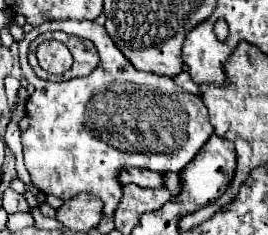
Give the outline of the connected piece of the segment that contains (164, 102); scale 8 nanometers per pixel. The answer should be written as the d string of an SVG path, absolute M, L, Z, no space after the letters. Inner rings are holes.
M46 21L40 27L34 27L30 33L26 33L18 45L20 45L22 73L36 87L34 95L28 97L26 101L30 129L22 133L24 163L32 177L32 183L46 195L56 195L62 201L68 201L78 193L92 193L102 199L104 217L112 219L122 199L122 185L118 183L118 175L122 169L138 167L158 173L170 173L170 171L180 173L214 133L208 119L208 109L198 95L182 91L170 77L138 71L118 51L118 47L108 37L106 29L96 25L94 21ZM46 31L66 31L70 35L90 39L100 53L100 65L88 77L76 77L66 83L50 83L38 79L28 63L28 47L34 41L34 37Z

